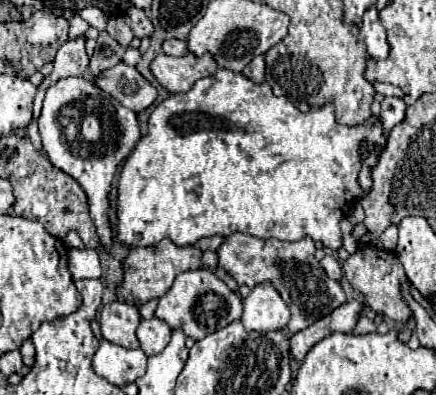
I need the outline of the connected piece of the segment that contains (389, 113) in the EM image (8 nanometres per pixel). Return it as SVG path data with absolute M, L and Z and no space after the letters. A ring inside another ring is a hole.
M385 97L381 101L381 115L379 115L379 119L381 119L381 125L383 125L383 133L385 135L389 135L391 129L397 123L403 121L405 109L407 109L407 105L399 97Z

